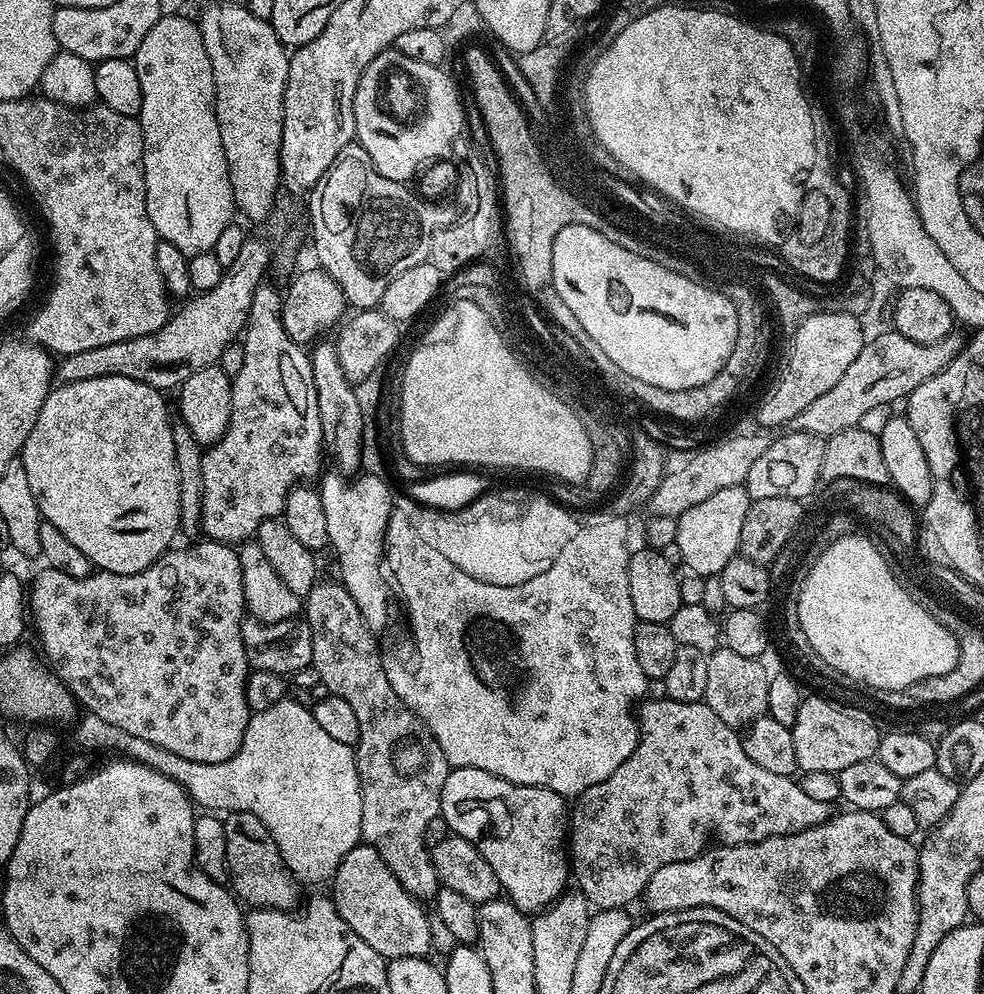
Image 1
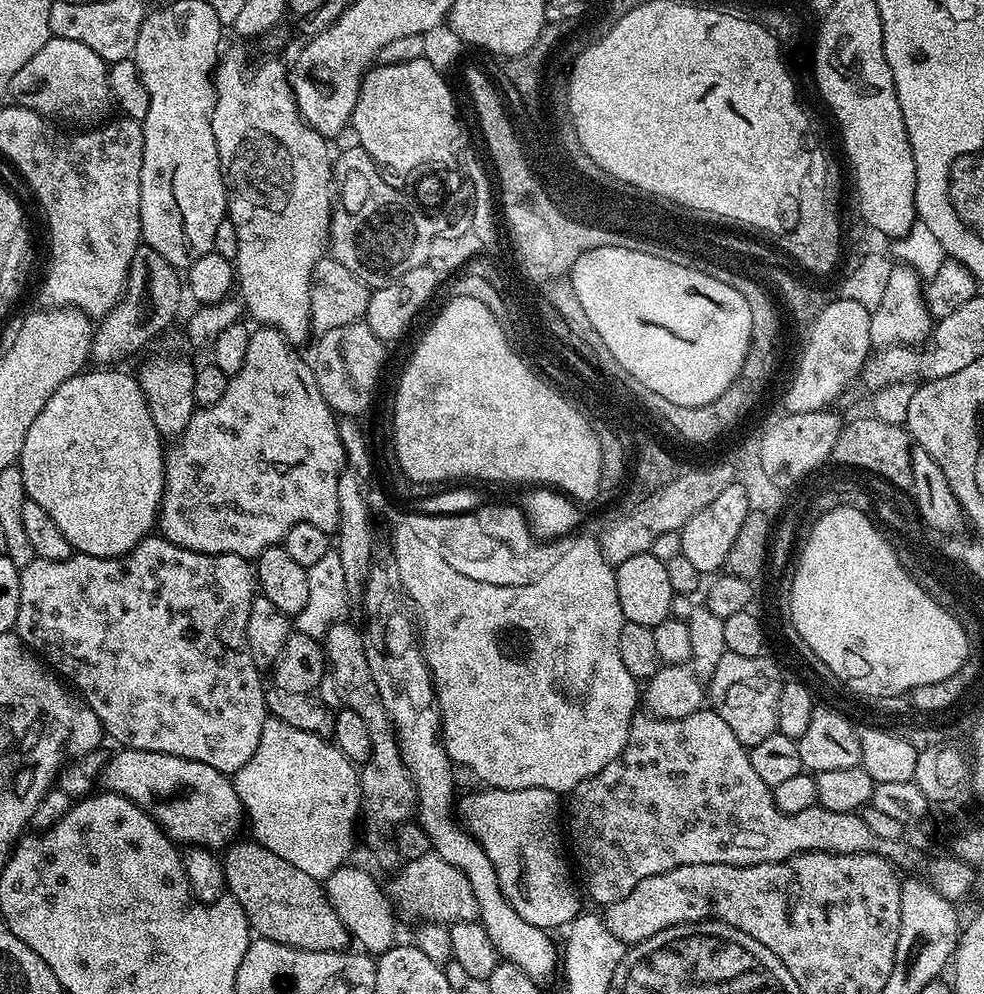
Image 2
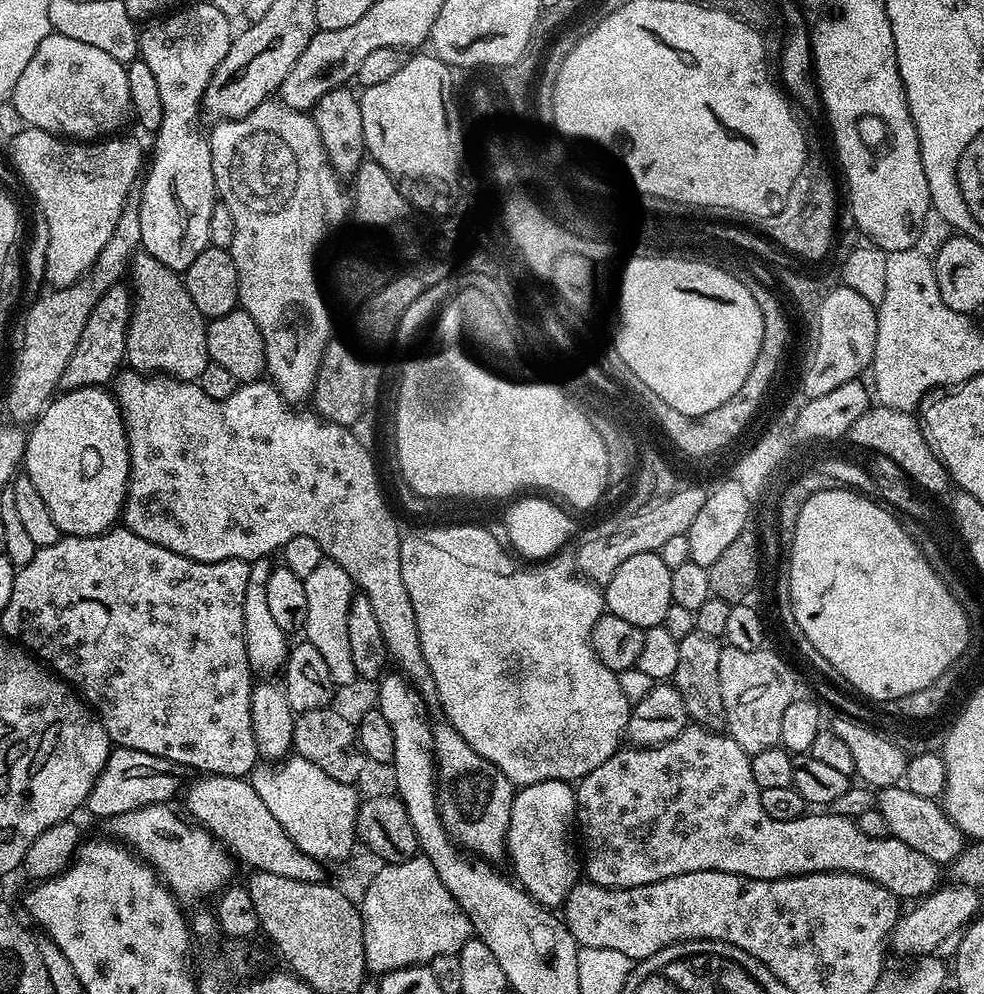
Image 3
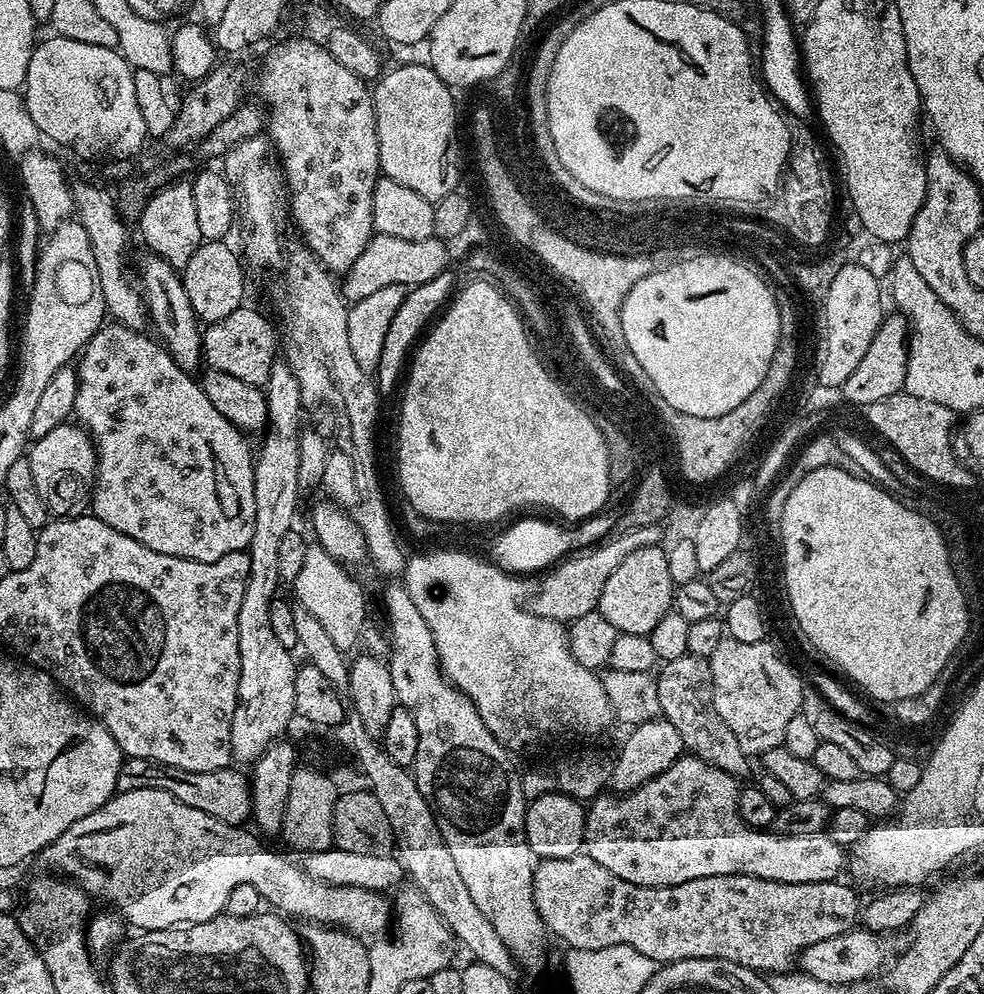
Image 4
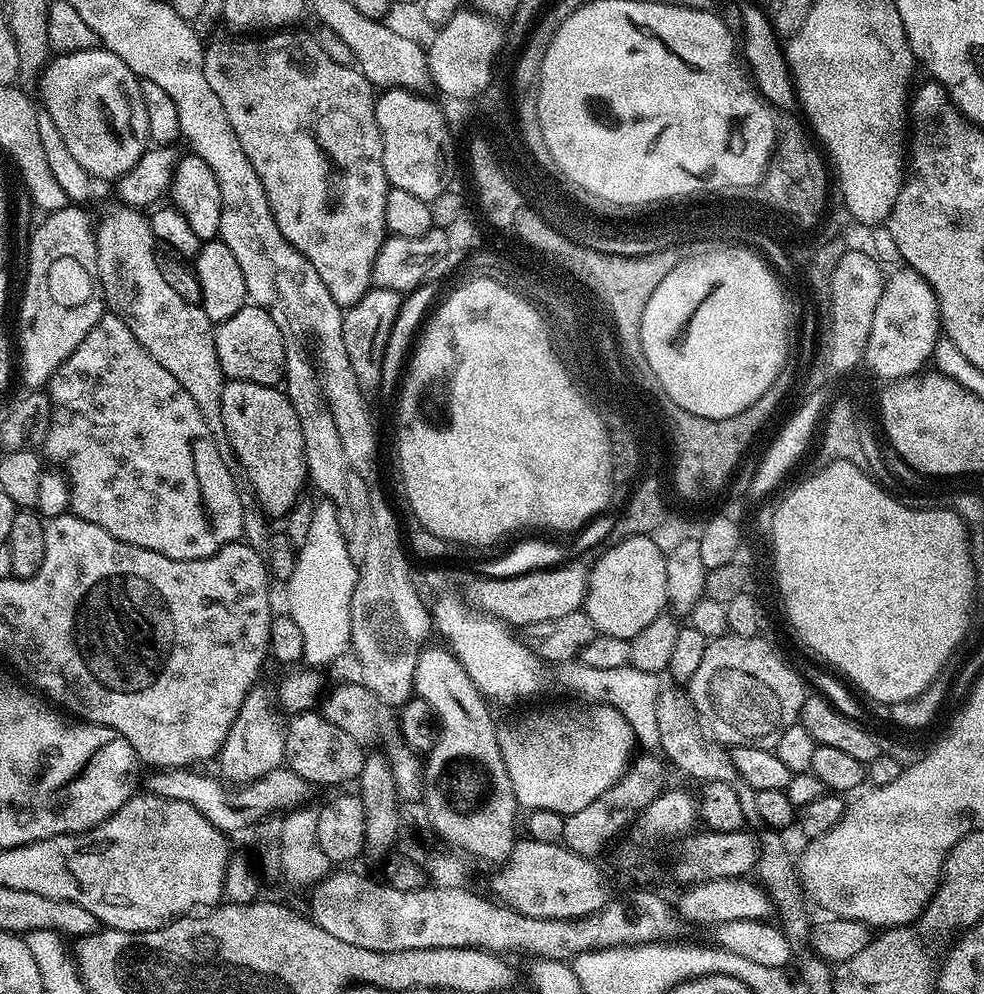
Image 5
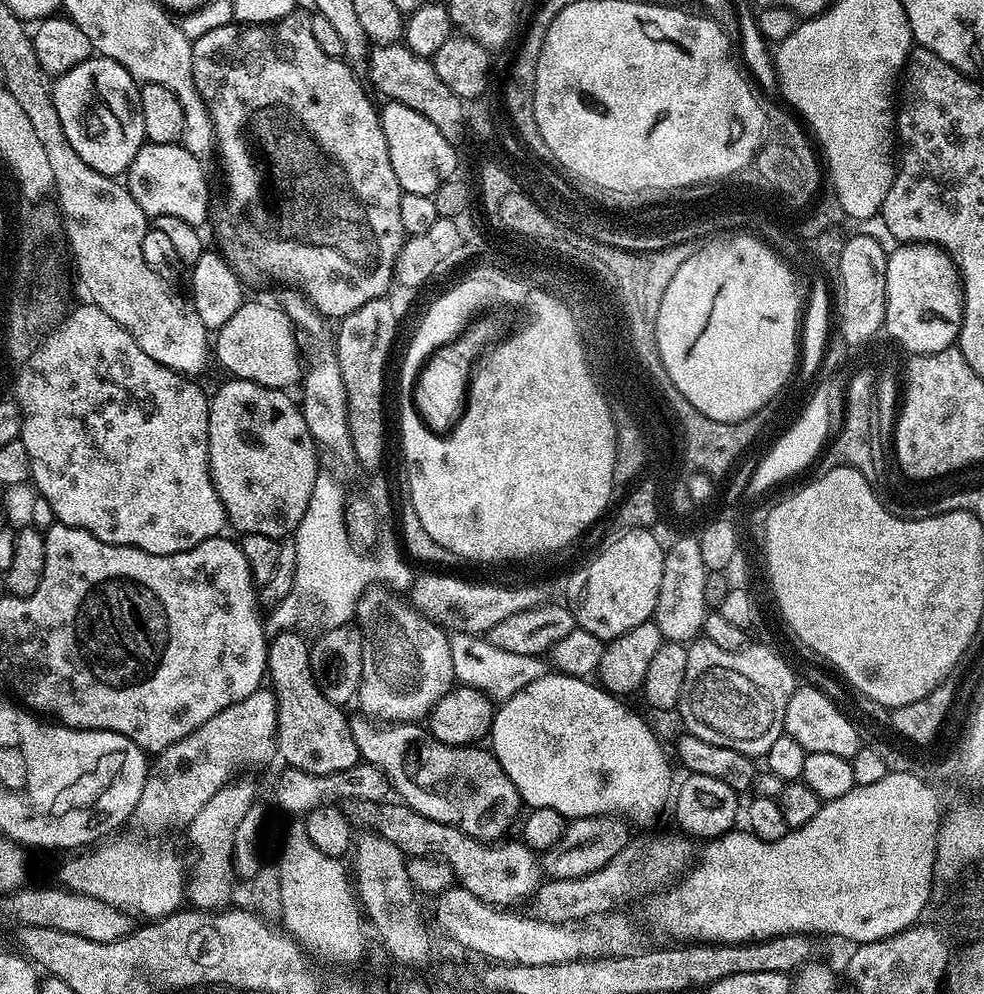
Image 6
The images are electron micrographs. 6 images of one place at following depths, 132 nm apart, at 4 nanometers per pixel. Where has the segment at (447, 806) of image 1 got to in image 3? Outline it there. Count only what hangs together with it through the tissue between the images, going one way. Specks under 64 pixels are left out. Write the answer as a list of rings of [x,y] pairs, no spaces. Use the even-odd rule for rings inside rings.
[[[547,780],[523,785],[513,795],[510,826],[506,841],[506,860],[512,863],[511,875],[537,904],[549,910],[563,905],[570,890],[581,879],[578,856],[572,853],[568,831],[576,818],[576,789],[566,780]]]

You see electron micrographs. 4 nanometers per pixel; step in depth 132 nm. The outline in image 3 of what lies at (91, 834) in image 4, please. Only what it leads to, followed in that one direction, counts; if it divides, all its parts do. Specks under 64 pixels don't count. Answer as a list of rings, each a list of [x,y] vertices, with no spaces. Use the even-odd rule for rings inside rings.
[[[147,804],[138,810],[130,810],[126,814],[118,814],[107,821],[108,828],[119,843],[127,846],[135,855],[144,861],[147,867],[156,873],[158,879],[169,889],[177,901],[200,900],[211,892],[219,893],[229,883],[232,876],[233,857],[207,829],[191,819],[176,813],[168,804]]]

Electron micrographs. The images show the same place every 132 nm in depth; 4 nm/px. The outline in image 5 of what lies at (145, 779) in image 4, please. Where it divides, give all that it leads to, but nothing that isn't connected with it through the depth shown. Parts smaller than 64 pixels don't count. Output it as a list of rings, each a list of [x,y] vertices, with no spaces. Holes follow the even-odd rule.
[[[185,766],[183,768],[166,768],[163,770],[156,770],[151,773],[152,777],[148,780],[148,788],[147,791],[151,793],[153,796],[161,796],[162,798],[166,798],[167,800],[177,800],[178,802],[186,802],[190,806],[194,806],[194,810],[198,810],[198,814],[202,814],[202,818],[206,818],[209,820],[217,829],[219,832],[225,833],[225,834],[233,834],[232,832],[240,832],[243,830],[244,827],[247,826],[247,824],[253,824],[253,826],[259,825],[261,821],[264,821],[266,819],[275,817],[277,814],[287,814],[303,805],[305,803],[304,800],[308,796],[308,790],[310,790],[310,784],[308,781],[302,779],[298,774],[294,774],[294,770],[290,770],[286,766],[281,766],[278,768],[275,768],[274,770],[270,770],[270,774],[266,774],[262,778],[258,778],[253,782],[253,784],[247,784],[245,786],[237,787],[235,790],[236,792],[227,792],[224,787],[226,787],[225,781],[223,779],[217,778],[215,775],[207,776],[204,772],[196,772],[200,770],[193,770],[191,767]]]

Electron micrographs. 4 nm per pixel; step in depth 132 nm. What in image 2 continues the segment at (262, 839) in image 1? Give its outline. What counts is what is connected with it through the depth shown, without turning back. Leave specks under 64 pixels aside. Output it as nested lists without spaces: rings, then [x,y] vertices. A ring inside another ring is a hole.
[[[237,839],[224,848],[222,861],[227,891],[242,906],[249,929],[265,940],[311,952],[345,951],[350,935],[334,906],[330,906],[325,885],[298,870],[298,866],[278,858],[274,850],[266,850],[255,839],[247,839]]]

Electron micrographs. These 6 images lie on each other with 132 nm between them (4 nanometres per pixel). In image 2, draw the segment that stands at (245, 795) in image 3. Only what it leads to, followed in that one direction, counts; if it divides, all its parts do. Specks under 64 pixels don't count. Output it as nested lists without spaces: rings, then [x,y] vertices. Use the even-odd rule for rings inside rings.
[[[119,749],[104,763],[98,780],[105,791],[118,793],[134,801],[144,811],[150,811],[156,823],[175,842],[185,845],[203,846],[208,849],[222,850],[235,841],[236,833],[245,821],[244,807],[238,798],[235,783],[223,772],[206,763],[193,759],[178,758],[160,751]]]

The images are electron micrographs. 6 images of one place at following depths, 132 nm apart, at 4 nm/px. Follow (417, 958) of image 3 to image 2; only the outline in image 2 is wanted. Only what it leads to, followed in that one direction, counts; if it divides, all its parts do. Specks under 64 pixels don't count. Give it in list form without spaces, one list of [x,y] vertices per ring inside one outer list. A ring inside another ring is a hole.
[[[430,851],[422,858],[414,858],[403,865],[405,868],[392,880],[392,885],[387,885],[386,891],[394,905],[395,911],[401,917],[415,922],[431,922],[451,926],[458,922],[476,920],[480,915],[478,910],[478,898],[474,898],[474,890],[470,890],[470,882],[466,882],[466,874],[458,870],[458,866],[450,866],[446,858]]]

